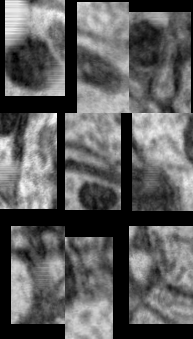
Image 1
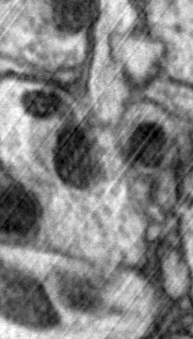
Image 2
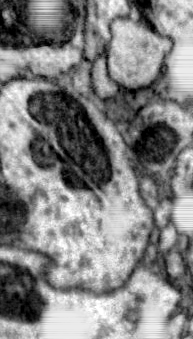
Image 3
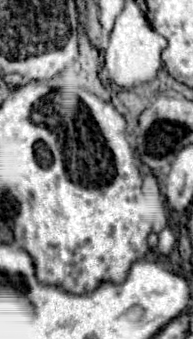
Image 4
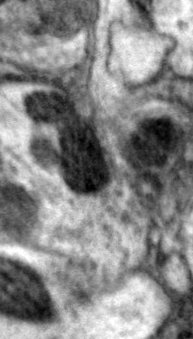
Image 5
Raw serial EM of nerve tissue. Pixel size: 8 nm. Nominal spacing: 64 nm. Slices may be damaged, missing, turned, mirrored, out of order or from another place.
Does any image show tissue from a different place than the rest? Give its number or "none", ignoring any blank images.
none

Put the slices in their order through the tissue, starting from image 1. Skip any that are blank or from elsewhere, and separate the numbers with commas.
1, 2, 5, 3, 4

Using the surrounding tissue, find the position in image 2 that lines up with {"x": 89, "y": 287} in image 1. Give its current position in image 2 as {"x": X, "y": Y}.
{"x": 103, "y": 166}

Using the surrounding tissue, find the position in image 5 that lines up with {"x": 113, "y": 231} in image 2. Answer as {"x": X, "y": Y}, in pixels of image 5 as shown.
{"x": 117, "y": 232}

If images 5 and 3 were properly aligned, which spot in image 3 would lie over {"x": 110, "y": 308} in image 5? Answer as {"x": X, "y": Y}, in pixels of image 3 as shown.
{"x": 110, "y": 308}

